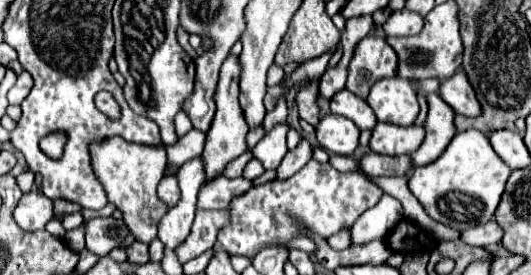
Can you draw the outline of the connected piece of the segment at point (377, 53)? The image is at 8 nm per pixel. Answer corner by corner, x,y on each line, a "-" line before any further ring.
367,35
355,48
349,64
347,88
359,98
367,98
369,88
381,80
397,74
397,54
385,38

